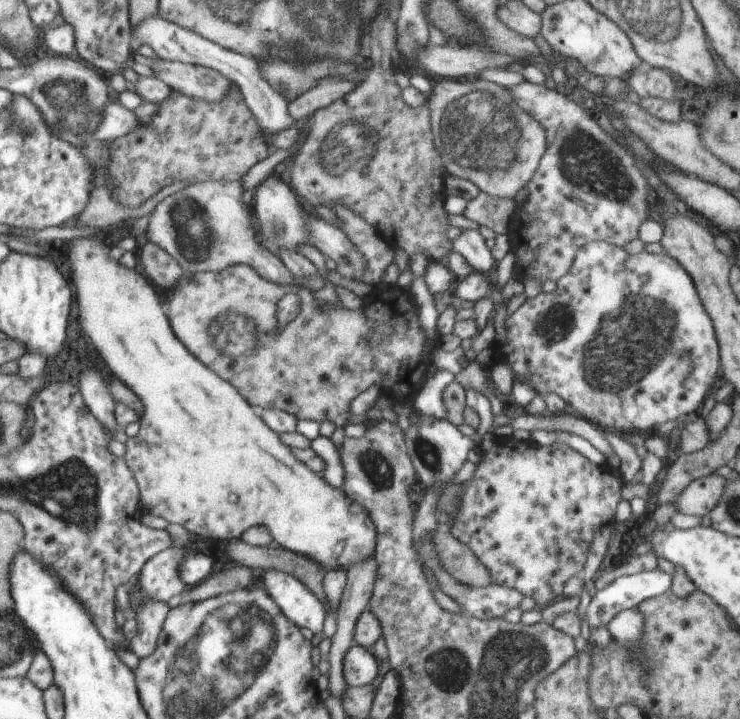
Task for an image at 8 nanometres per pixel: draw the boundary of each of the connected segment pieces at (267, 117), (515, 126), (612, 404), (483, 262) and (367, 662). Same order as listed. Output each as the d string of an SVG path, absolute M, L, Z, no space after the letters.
M151 16L145 20L141 26L133 28L134 40L131 42L132 49L139 50L143 44L151 46L154 56L164 60L179 61L204 67L211 67L222 72L232 84L240 88L247 106L250 106L251 112L256 116L260 126L266 136L275 136L283 130L289 130L295 126L295 120L289 114L288 98L279 94L261 74L259 70L259 61L254 57L245 56L217 44L204 36L201 36L194 30L179 26L175 22L165 20L163 16Z
M443 78L435 83L428 94L426 105L431 111L431 130L434 132L435 150L442 154L448 174L461 180L469 180L483 192L495 198L515 198L539 168L539 161L546 149L545 128L525 114L511 98L511 90L478 78L475 81L458 82Z
M601 241L591 242L591 246L583 245L583 250L579 250L579 258L575 258L575 266L570 266L569 272L556 280L555 290L551 293L541 291L533 298L526 298L513 314L504 319L503 328L505 342L495 341L489 346L492 350L493 362L498 360L509 364L512 378L527 380L537 394L541 396L547 392L557 394L566 402L568 409L579 418L588 419L593 424L599 424L602 428L614 430L620 434L647 434L647 430L658 433L659 426L663 426L664 422L679 423L692 420L695 410L703 410L703 402L707 402L707 398L715 394L715 382L723 378L722 358L719 358L714 321L702 306L691 275L688 275L687 271L665 252L656 254L643 250L639 253L627 254L611 243Z
M475 228L461 229L461 234L452 240L452 246L476 273L488 272L493 266L491 254L485 248L483 238Z
M353 644L343 658L342 673L347 685L359 688L373 682L377 664L363 646Z

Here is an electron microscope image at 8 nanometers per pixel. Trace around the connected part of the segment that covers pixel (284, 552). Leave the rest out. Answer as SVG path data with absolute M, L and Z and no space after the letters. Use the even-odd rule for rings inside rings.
M242 538L232 541L226 548L226 554L237 565L251 567L255 571L259 568L264 571L283 570L287 574L295 575L323 600L323 606L327 606L322 586L324 572L319 564L315 560L307 558L307 555L281 546L278 548L256 547L247 544Z

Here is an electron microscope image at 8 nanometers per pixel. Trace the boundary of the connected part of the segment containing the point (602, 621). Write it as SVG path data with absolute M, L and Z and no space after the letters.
M660 569L620 576L590 598L585 620L590 628L606 626L619 611L632 609L670 588L672 575Z

